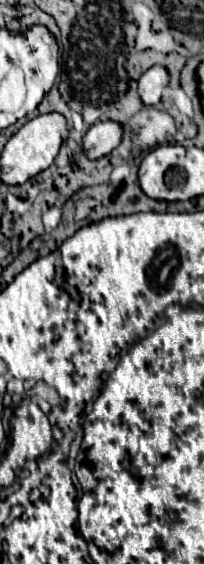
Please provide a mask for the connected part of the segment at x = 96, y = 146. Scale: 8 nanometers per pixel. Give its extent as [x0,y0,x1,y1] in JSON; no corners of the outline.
[84,121,124,159]

